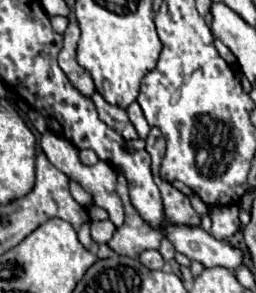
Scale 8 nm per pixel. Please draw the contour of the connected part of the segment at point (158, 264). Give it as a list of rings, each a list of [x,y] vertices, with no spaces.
[[[144,251],[140,255],[140,261],[148,267],[148,269],[164,269],[166,267],[166,261],[162,259],[160,251]]]

